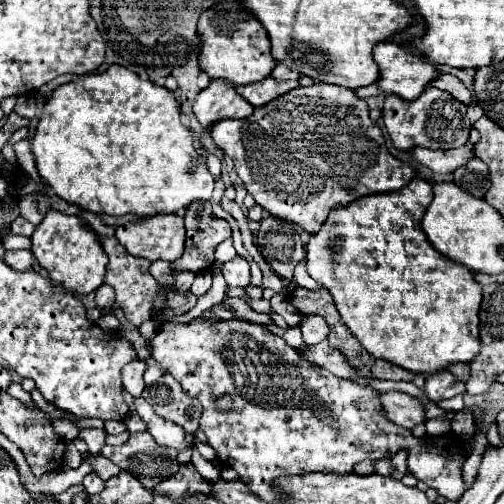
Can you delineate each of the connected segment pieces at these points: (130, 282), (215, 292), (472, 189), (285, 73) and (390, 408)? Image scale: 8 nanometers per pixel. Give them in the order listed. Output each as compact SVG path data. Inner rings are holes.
M97 235L97 239L99 239L103 251L109 255L105 283L115 289L117 305L123 309L125 319L127 319L129 323L133 323L135 327L139 327L143 321L149 321L149 319L153 317L153 303L155 303L155 297L157 297L159 291L163 289L163 287L153 279L153 275L149 273L151 261L129 255L127 249L125 249L115 237L101 237L101 235Z
M216 273L213 276L212 287L202 297L198 298L197 304L189 312L171 316L161 322L157 323L155 330L159 330L165 322L174 322L178 324L186 324L195 318L200 317L206 310L211 309L214 305L220 303L226 297L226 281L223 278L222 273Z
M471 159L467 165L459 167L455 173L455 185L459 185L463 191L471 193L473 197L485 197L485 193L491 187L489 169L481 159Z
M277 63L277 67L275 67L275 71L271 73L271 77L275 77L275 79L299 79L299 73L297 71L291 71L287 65L283 65L283 63Z
M401 391L379 393L379 403L381 403L385 417L399 427L413 429L415 425L425 421L423 407L419 405L419 401L415 397L411 397L407 393L401 393Z

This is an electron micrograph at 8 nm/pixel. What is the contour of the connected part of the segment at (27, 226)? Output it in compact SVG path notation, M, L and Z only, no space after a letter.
M19 216L15 221L12 222L11 231L16 235L25 235L25 237L31 237L31 233L35 231L35 225L31 225L27 219Z

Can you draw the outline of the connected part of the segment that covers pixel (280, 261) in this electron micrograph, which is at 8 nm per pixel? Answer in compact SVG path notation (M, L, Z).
M279 217L261 219L257 233L257 249L271 265L271 269L287 281L293 281L291 271L305 255L301 247L299 227Z

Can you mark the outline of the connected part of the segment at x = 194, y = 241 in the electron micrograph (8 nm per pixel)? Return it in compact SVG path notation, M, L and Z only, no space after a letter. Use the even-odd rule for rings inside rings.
M191 201L183 213L187 239L185 253L173 263L173 271L205 271L213 263L215 247L231 237L231 227L225 219L217 219L209 201Z

